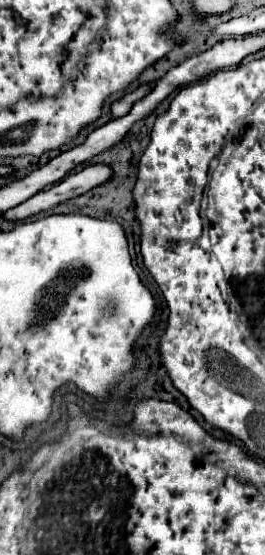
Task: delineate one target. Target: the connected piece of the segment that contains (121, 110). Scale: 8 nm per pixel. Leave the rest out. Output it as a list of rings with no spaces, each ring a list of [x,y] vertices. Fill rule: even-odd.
[[[155,82],[143,84],[143,86],[139,86],[137,90],[133,90],[133,92],[125,94],[123,98],[119,98],[119,100],[111,102],[111,118],[119,118],[119,116],[125,116],[125,114],[127,114],[127,112],[133,108],[133,104],[135,104],[135,102],[139,102],[139,100],[141,100],[145,94],[149,94],[151,86],[155,86]]]

